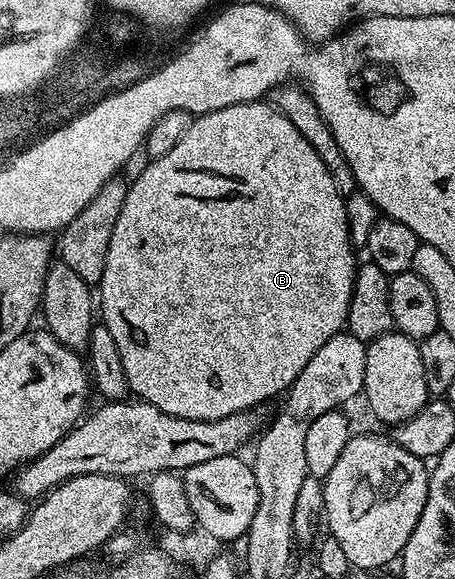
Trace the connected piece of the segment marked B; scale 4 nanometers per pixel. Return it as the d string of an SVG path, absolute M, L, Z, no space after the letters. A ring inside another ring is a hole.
M266 99L241 102L237 106L225 106L221 110L196 115L192 119L189 130L185 130L185 134L181 134L181 142L177 142L177 146L173 146L173 150L169 150L169 154L152 159L150 163L151 165L135 181L130 181L125 194L125 206L121 206L121 218L117 218L117 226L113 226L113 238L109 242L103 277L97 285L97 304L100 309L103 307L101 323L109 330L109 334L117 346L117 354L121 358L121 366L125 370L127 387L138 399L157 406L157 410L165 410L165 414L173 414L177 418L216 420L217 418L229 418L229 414L258 409L263 406L259 404L273 399L278 392L280 394L286 393L294 380L301 374L301 370L304 370L305 366L308 365L313 354L317 353L317 350L324 346L329 338L333 338L334 335L344 331L347 315L349 314L349 302L355 285L355 270L357 267L357 259L355 260L357 249L350 240L344 193L337 190L325 162L321 162L317 150L313 150L313 146L309 146L309 138L305 138L305 134L301 134L301 130L297 130L297 126L293 126L293 122L289 122L289 118L285 118L285 114L281 114L279 109Z

